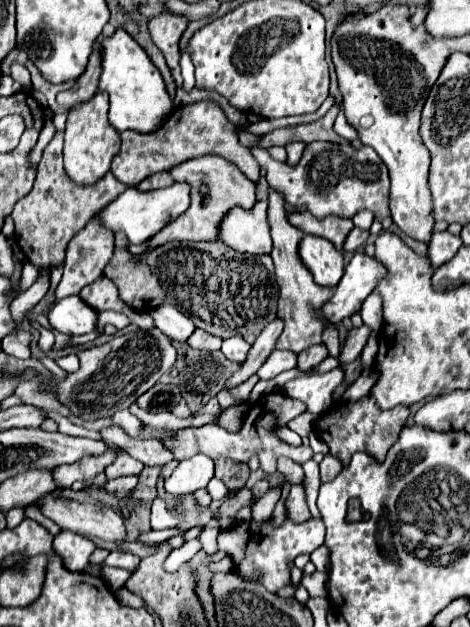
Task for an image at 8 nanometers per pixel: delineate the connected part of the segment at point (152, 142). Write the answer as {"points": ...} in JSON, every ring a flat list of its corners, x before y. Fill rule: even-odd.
{"points":[[212,100,194,102,188,106,176,108,170,114,168,122,164,122,162,128,158,128,158,132,142,134,142,132,126,130,120,136,122,136,122,150,112,160,112,174,128,186,136,186,146,176,152,176,152,174,162,172,162,170,170,170,174,164,180,164,184,160,204,156,210,152,220,154,222,158,238,164,238,168,252,182,256,182,260,176,260,166,250,156,248,148,240,146,238,135,234,132,234,124,226,120,220,106],[238,146,240,146,240,152,238,152]]}

